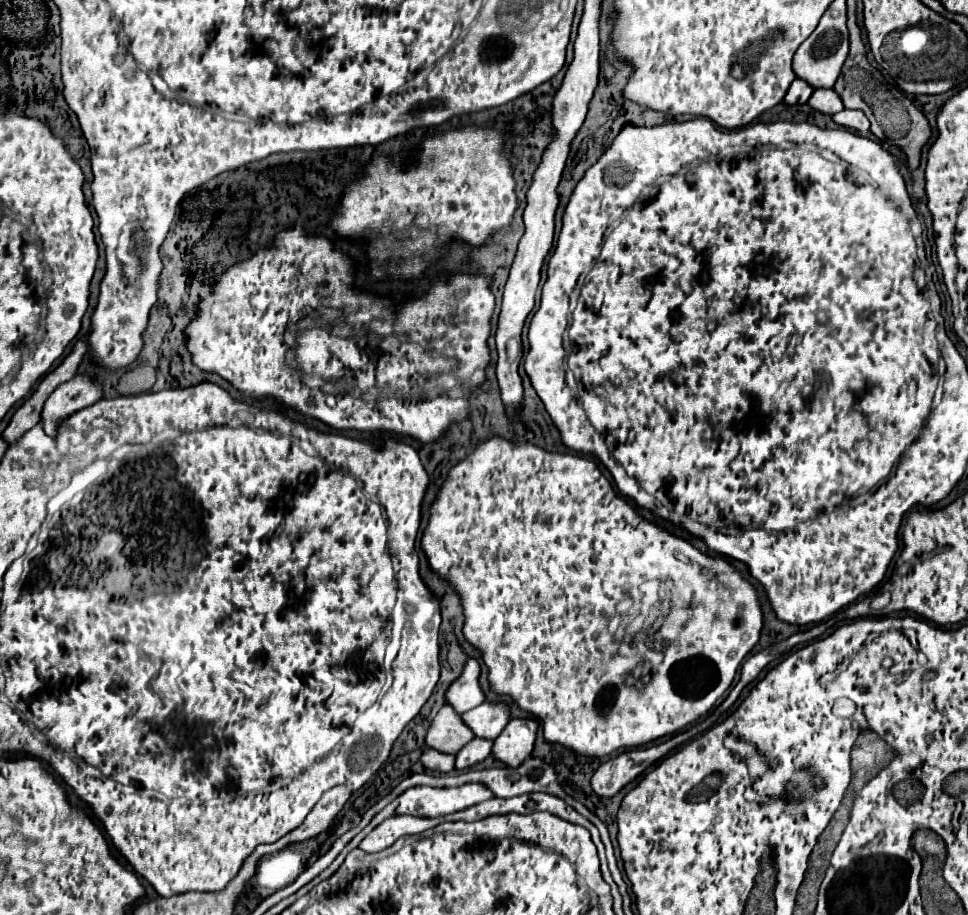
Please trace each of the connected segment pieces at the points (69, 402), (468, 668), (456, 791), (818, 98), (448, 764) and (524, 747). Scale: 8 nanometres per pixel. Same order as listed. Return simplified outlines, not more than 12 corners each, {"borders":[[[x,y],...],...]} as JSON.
{"borders":[[[85,374],[61,384],[45,402],[43,430],[59,422],[103,396]],[[467,660],[451,682],[445,702],[459,714],[485,700],[479,664]],[[483,784],[405,790],[347,844],[391,816],[437,818],[493,798]],[[819,88],[811,94],[809,106],[821,114],[843,110],[835,90]],[[427,748],[421,764],[447,774],[455,770],[455,756]],[[513,718],[493,742],[493,758],[519,766],[531,754],[537,722]]]}

